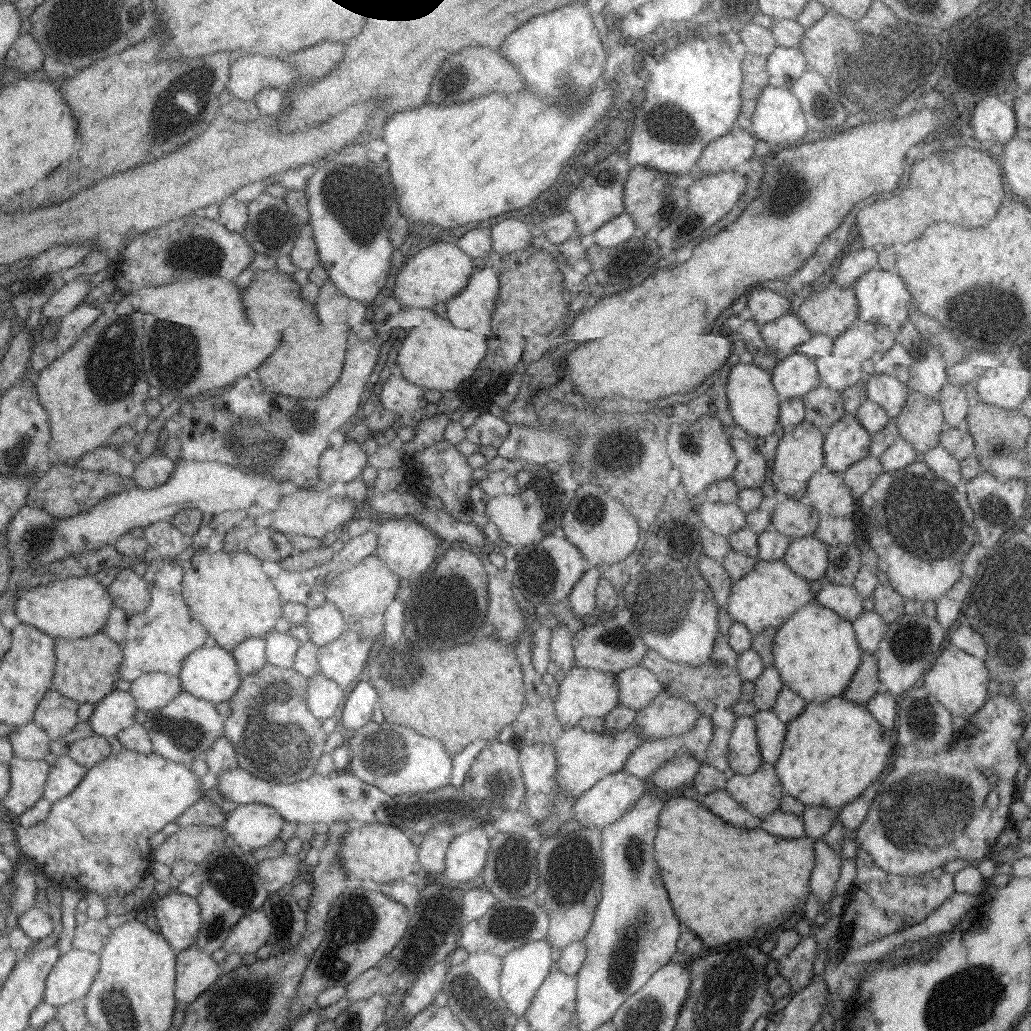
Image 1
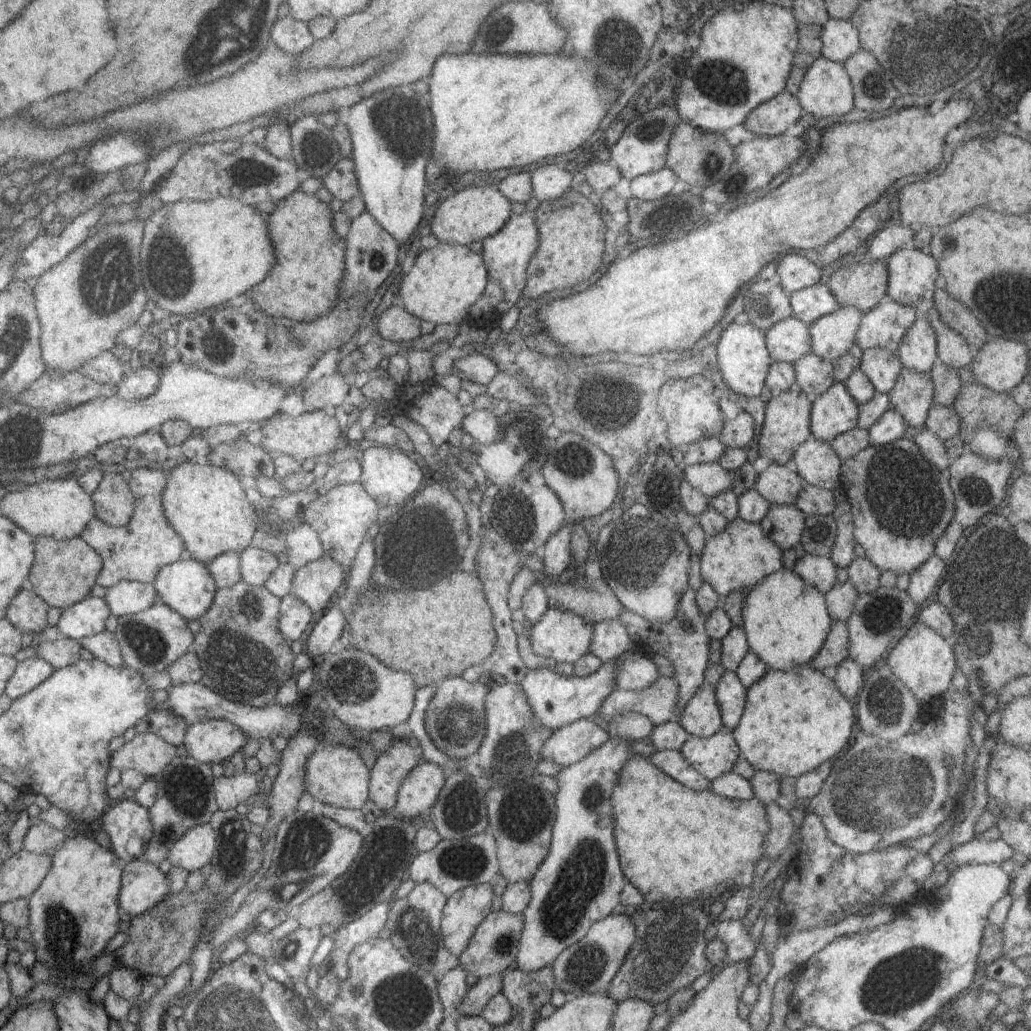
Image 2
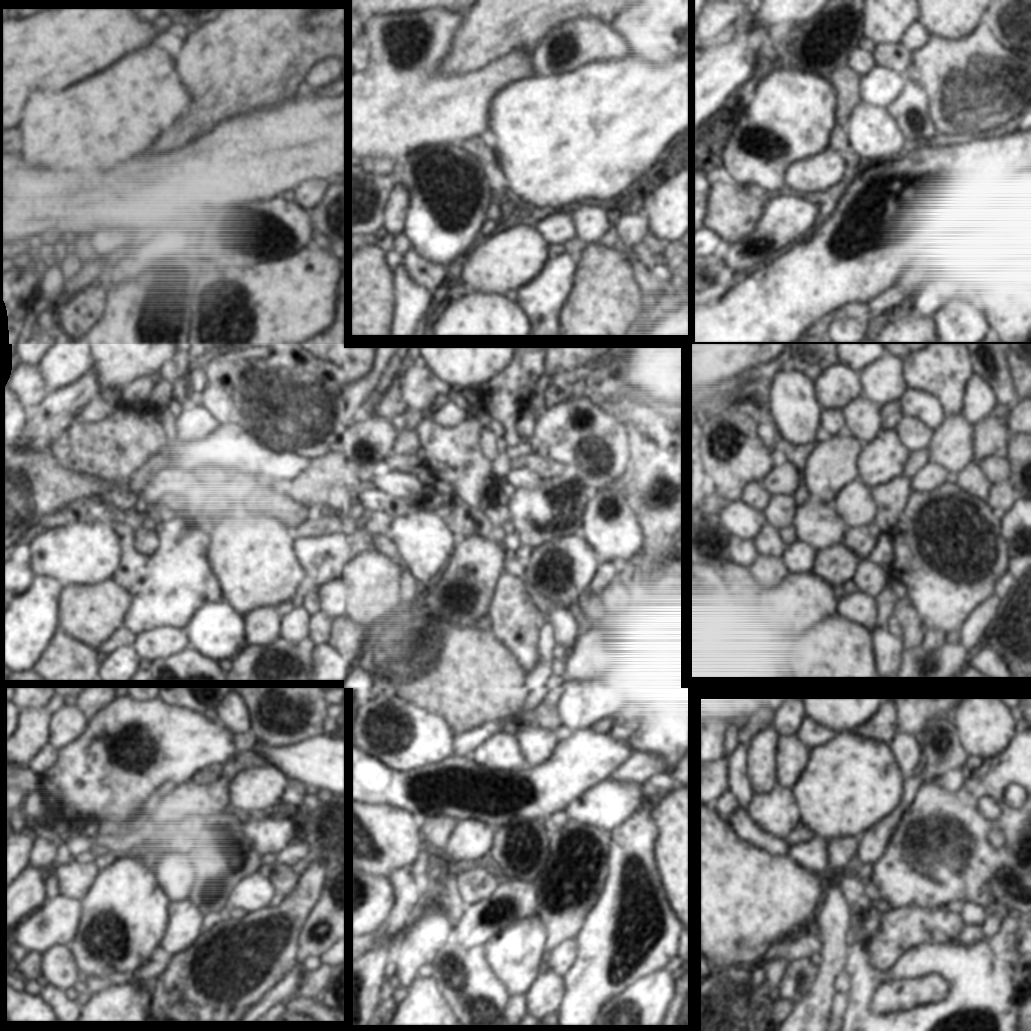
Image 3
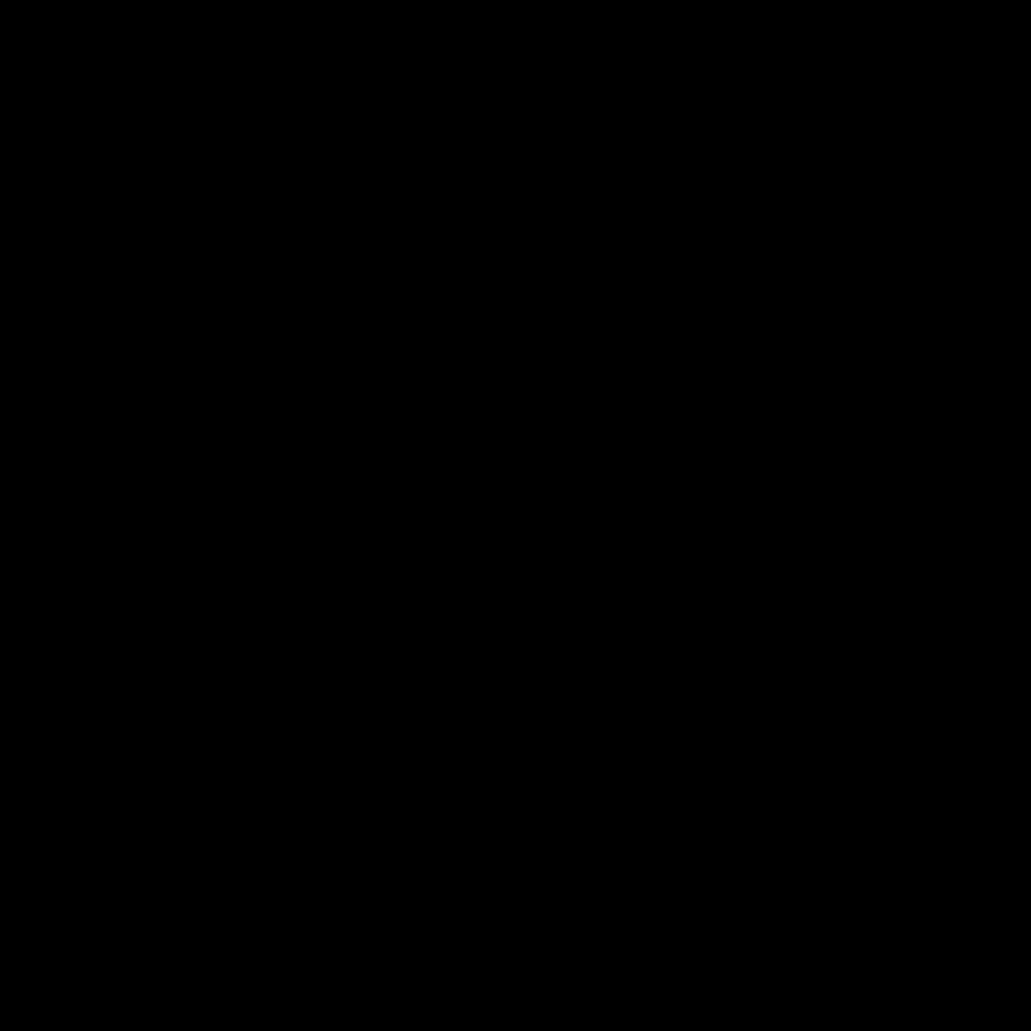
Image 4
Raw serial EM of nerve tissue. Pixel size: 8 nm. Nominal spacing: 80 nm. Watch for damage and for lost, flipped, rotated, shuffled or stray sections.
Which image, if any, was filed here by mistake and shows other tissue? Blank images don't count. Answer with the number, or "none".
none

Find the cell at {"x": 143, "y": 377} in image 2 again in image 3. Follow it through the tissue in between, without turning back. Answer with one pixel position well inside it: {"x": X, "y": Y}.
{"x": 195, "y": 425}

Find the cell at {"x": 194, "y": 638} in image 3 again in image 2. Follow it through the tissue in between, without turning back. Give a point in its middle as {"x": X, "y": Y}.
{"x": 188, "y": 587}

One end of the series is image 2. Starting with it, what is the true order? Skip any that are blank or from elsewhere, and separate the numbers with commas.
2, 1, 3

